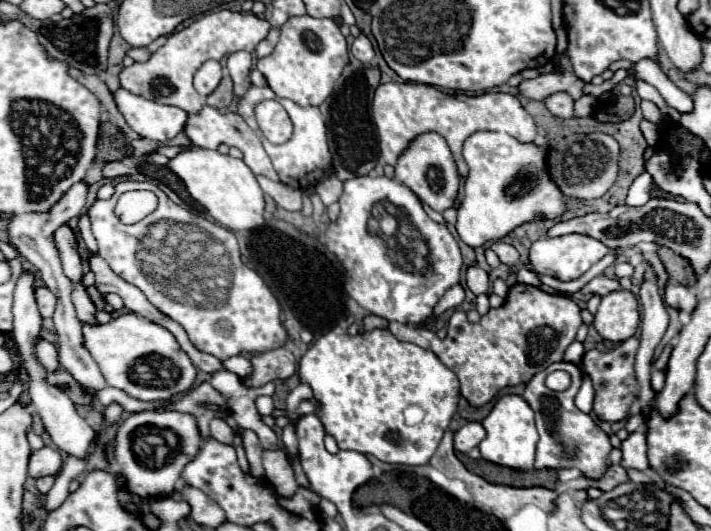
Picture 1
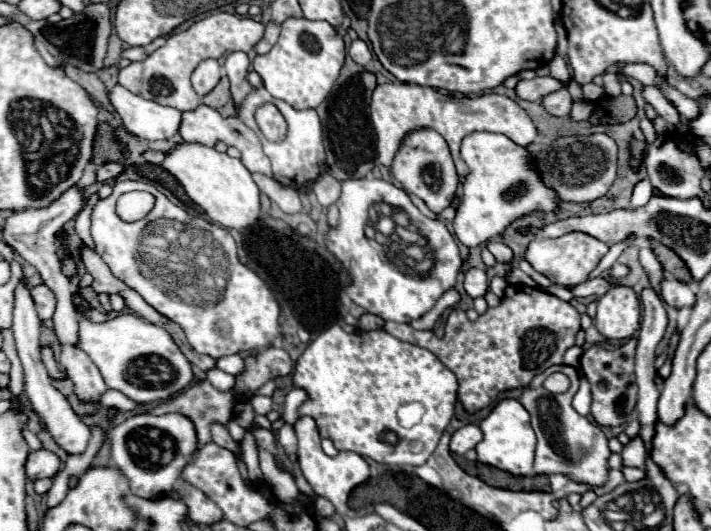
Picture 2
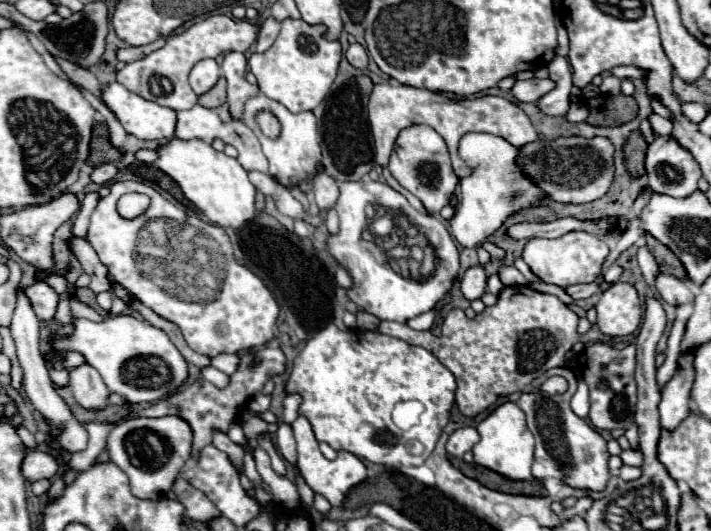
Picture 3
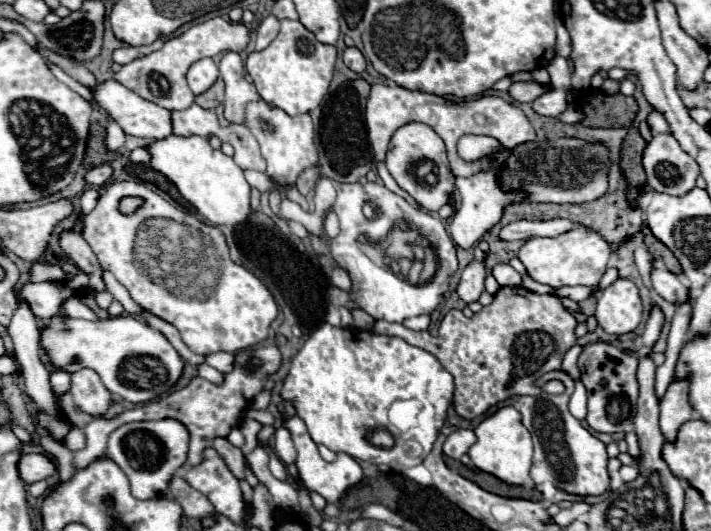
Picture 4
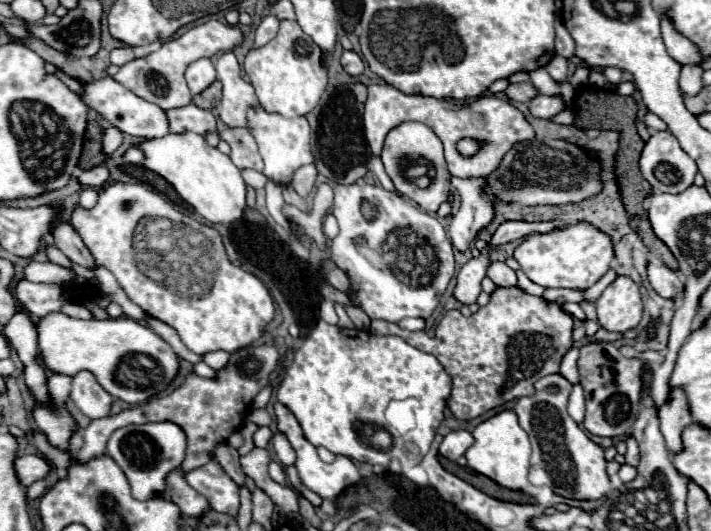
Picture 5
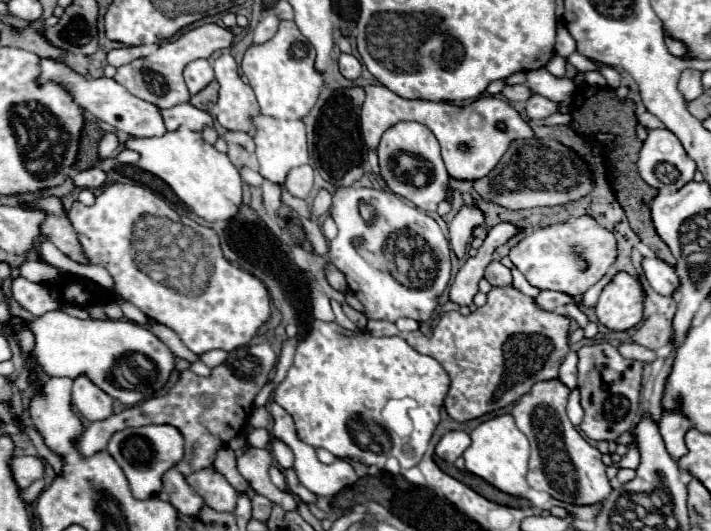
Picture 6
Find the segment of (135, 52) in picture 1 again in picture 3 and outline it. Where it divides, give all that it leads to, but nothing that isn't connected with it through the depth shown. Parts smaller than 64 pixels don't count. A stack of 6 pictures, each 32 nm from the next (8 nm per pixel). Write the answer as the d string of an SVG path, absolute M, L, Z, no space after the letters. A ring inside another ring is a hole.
M158 38L156 42L152 42L152 44L148 44L148 46L138 46L138 48L128 46L128 48L122 48L122 50L116 52L116 60L120 60L120 62L134 62L134 60L140 60L140 58L148 56L150 52L162 48L164 42L166 42L164 38Z

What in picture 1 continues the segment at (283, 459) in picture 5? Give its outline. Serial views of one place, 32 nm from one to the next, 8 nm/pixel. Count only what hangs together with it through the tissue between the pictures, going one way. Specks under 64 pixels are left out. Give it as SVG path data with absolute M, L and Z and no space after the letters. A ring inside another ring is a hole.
M292 424L282 428L282 444L284 444L284 448L286 448L290 458L298 456L298 438L296 438L296 432L294 432Z

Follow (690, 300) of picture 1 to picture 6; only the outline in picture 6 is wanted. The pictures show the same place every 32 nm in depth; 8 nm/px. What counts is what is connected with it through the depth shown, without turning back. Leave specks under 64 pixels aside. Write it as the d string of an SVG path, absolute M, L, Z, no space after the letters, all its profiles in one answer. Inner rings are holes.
M644 256L642 268L644 268L646 280L658 294L668 296L678 288L678 276L674 274L674 268L670 264L666 264L664 260L660 260L656 256Z

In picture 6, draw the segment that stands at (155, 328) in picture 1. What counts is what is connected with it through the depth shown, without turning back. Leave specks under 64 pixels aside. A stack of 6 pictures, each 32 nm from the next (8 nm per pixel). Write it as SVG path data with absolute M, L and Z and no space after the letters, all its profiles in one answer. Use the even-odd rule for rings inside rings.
M52 310L34 320L24 320L34 334L32 362L46 376L86 376L92 384L100 386L110 398L120 400L126 406L136 406L146 398L152 398L160 390L172 370L174 356L168 346L158 340L146 326L138 326L126 320L80 320L64 310Z

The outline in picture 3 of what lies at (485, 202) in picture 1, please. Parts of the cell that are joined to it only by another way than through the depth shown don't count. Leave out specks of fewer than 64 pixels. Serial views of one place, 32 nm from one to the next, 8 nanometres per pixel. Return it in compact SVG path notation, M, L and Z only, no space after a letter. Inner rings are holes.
M466 134L458 146L460 158L474 170L468 178L458 180L462 190L462 202L456 208L454 218L450 220L450 232L458 244L464 248L474 248L482 244L496 228L504 224L504 220L526 206L544 204L542 192L516 168L514 160L518 156L518 148L508 144L506 140L492 134Z

